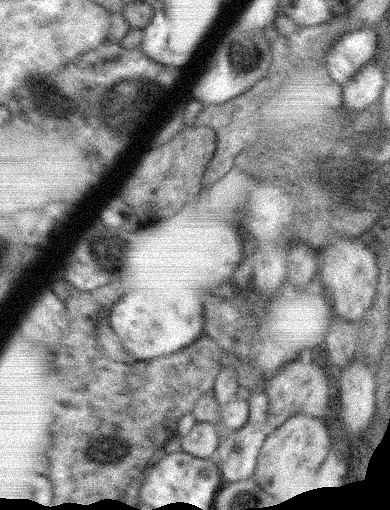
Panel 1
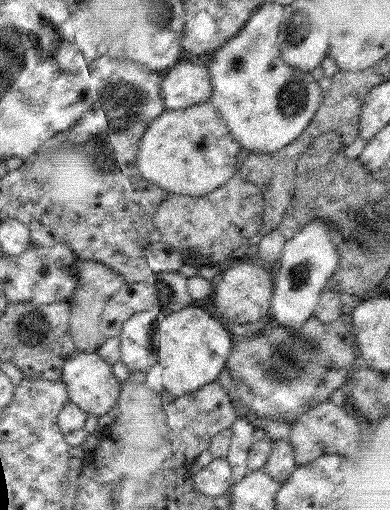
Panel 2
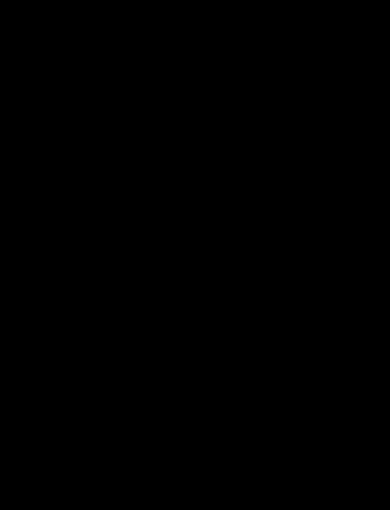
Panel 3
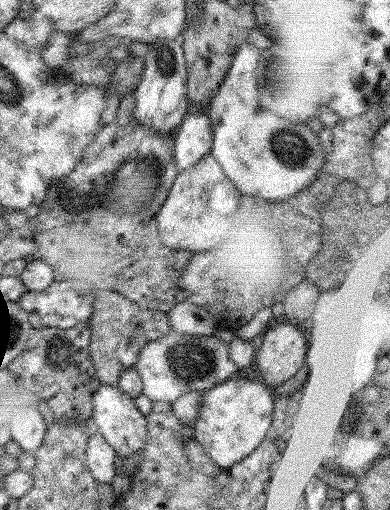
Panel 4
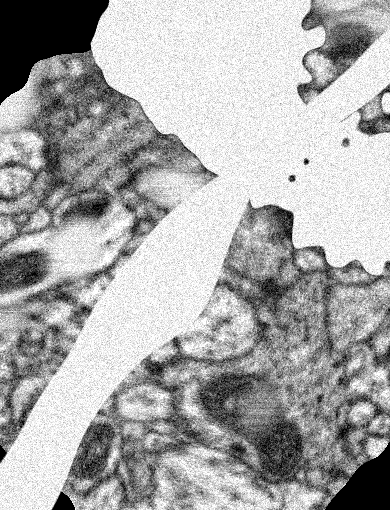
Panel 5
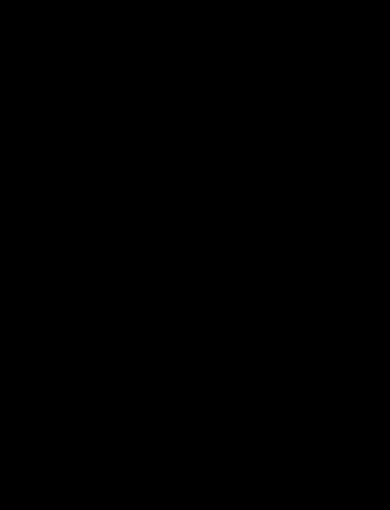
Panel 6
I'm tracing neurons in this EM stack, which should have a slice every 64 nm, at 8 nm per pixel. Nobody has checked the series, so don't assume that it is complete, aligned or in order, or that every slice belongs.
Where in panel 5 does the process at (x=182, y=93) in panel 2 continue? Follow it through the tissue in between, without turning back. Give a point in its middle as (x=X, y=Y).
(x=96, y=291)

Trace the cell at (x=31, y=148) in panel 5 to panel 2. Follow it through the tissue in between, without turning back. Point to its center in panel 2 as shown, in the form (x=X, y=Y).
(x=383, y=148)

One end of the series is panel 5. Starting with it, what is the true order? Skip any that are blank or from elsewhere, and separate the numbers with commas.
5, 1, 4, 2

